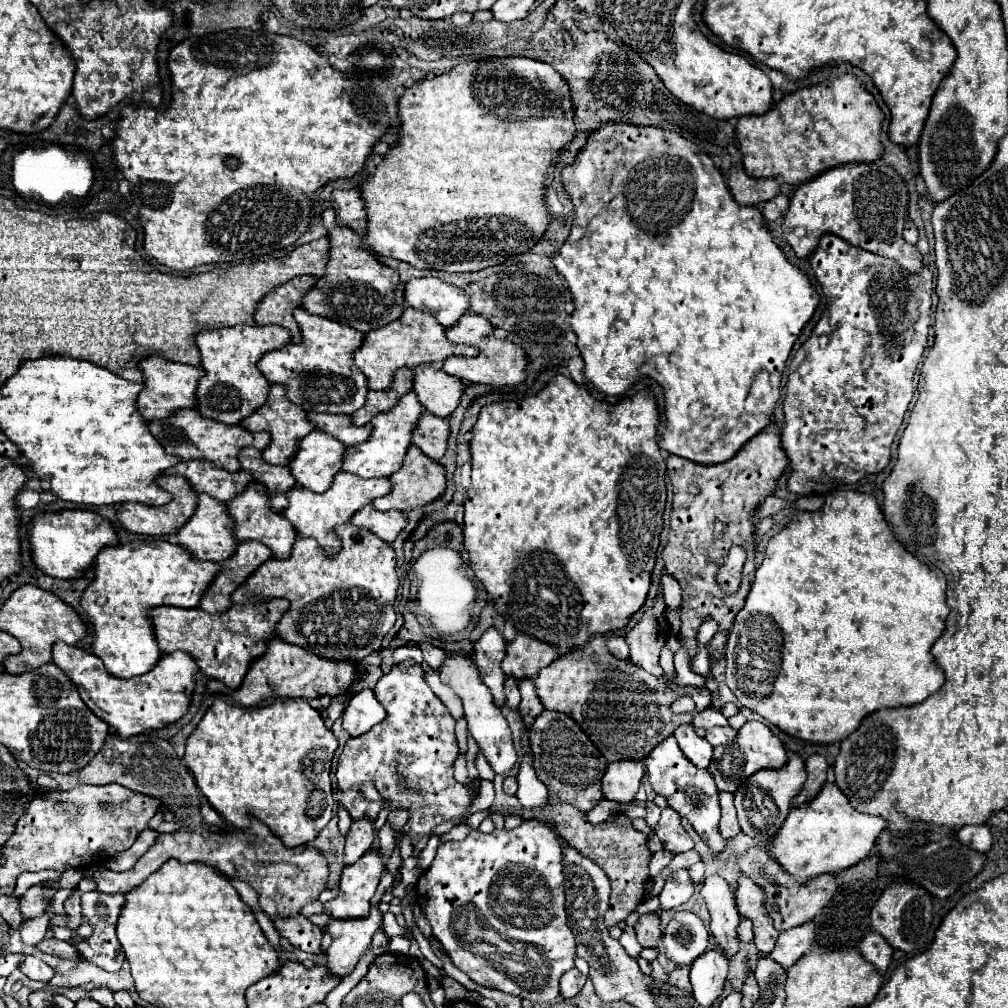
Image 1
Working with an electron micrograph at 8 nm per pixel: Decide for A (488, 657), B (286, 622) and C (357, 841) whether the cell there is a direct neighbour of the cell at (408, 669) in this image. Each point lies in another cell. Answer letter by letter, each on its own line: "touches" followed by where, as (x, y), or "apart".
A: apart
B: apart
C: touches (364, 816)

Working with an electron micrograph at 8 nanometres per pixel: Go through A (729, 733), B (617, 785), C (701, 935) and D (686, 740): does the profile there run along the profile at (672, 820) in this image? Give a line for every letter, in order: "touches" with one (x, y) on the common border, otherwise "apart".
A: apart
B: apart
C: apart
D: apart

